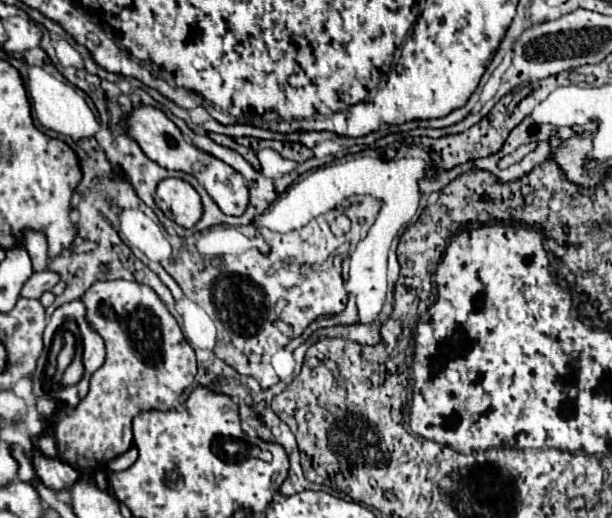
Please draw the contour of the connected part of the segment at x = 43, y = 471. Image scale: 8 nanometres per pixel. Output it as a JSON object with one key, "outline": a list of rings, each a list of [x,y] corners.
{"outline":[[[41,454],[35,456],[35,470],[37,470],[39,480],[41,480],[47,488],[51,488],[51,490],[55,490],[55,492],[57,492],[57,490],[67,490],[67,488],[71,488],[79,478],[77,470],[69,466],[69,464],[61,462],[61,460],[57,460],[57,458],[49,460],[49,458],[41,456]]]}

